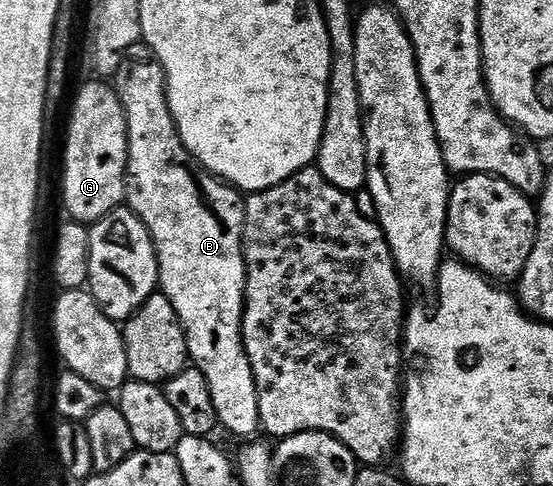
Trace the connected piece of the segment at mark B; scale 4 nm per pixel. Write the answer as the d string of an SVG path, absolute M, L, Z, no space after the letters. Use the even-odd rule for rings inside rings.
M127 59L122 62L122 66L119 67L118 72L116 74L116 82L118 81L118 85L116 84L116 92L120 100L122 100L122 106L124 107L124 111L126 112L126 130L128 131L128 151L130 152L130 164L128 166L128 181L132 186L132 192L128 197L128 205L129 208L137 215L142 222L146 225L146 230L150 232L150 237L154 241L154 249L158 252L158 280L160 282L160 292L165 295L166 298L172 303L172 307L176 311L176 315L182 321L182 330L186 332L186 346L188 347L188 351L190 352L190 361L192 362L193 368L199 369L199 371L204 375L204 379L208 379L208 387L212 391L212 403L216 407L216 415L218 416L219 426L224 430L227 429L228 432L231 433L234 437L246 437L242 439L254 439L259 436L260 426L262 424L262 420L260 419L260 403L258 402L258 392L256 391L256 383L254 382L254 372L252 371L252 367L250 366L250 360L248 359L248 355L246 354L246 350L242 348L242 310L244 308L244 302L246 300L246 260L244 259L244 255L242 254L242 232L244 231L244 208L240 207L243 204L244 197L239 190L223 183L219 178L215 177L214 174L210 173L208 170L202 168L201 165L198 164L197 161L191 157L190 152L186 150L186 144L180 139L180 135L178 134L178 128L176 127L176 123L174 122L174 116L172 115L172 111L170 110L170 104L168 103L168 99L166 98L166 72L162 69L161 65L155 63L153 60L150 61L133 61L133 59Z

